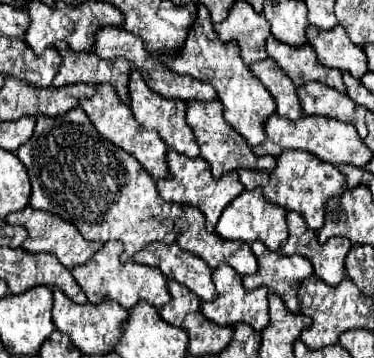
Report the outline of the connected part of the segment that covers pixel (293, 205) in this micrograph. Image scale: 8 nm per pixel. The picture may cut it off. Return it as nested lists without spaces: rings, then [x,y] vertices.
[[[284,150],[276,158],[276,168],[272,172],[256,172],[256,184],[262,186],[266,200],[282,206],[284,210],[302,214],[312,230],[320,230],[320,226],[324,226],[324,204],[346,190],[346,176],[338,172],[334,164],[322,162],[314,154],[306,154],[302,150]]]

